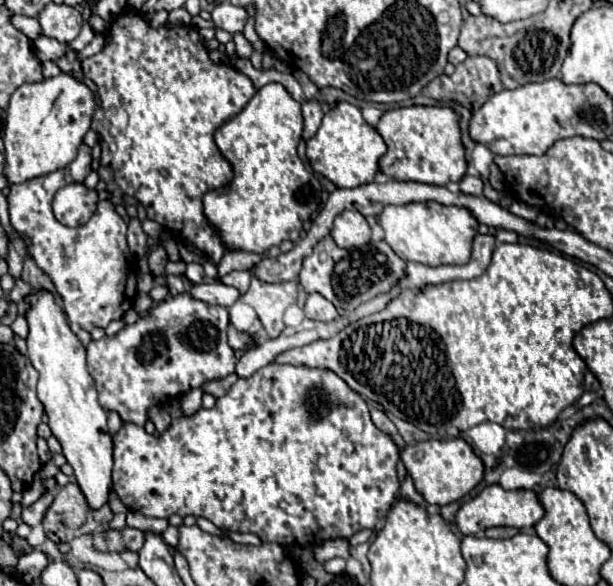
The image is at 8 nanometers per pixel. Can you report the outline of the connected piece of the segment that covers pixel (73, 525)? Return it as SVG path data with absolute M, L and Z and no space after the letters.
M71 481L65 487L57 489L55 499L47 509L41 525L51 541L63 543L85 533L103 531L111 519L113 511L109 505L101 507L99 511L91 511L79 485Z

